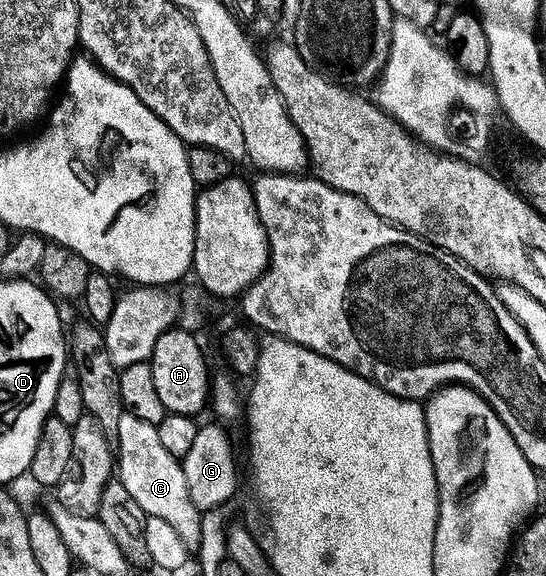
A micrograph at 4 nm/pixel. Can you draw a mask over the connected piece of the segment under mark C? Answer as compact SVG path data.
M127 413L120 421L118 479L147 517L164 519L175 528L186 547L192 551L199 550L204 515L192 503L183 464L166 450L157 426Z

